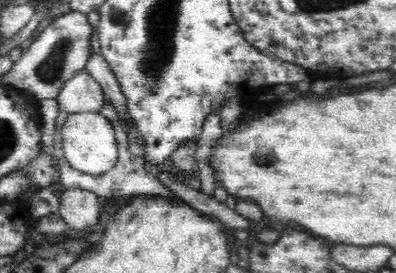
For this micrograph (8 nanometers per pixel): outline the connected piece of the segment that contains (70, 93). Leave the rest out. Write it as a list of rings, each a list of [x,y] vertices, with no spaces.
[[[81,70],[64,83],[56,99],[62,112],[80,114],[99,112],[105,96],[96,79],[88,71]]]

